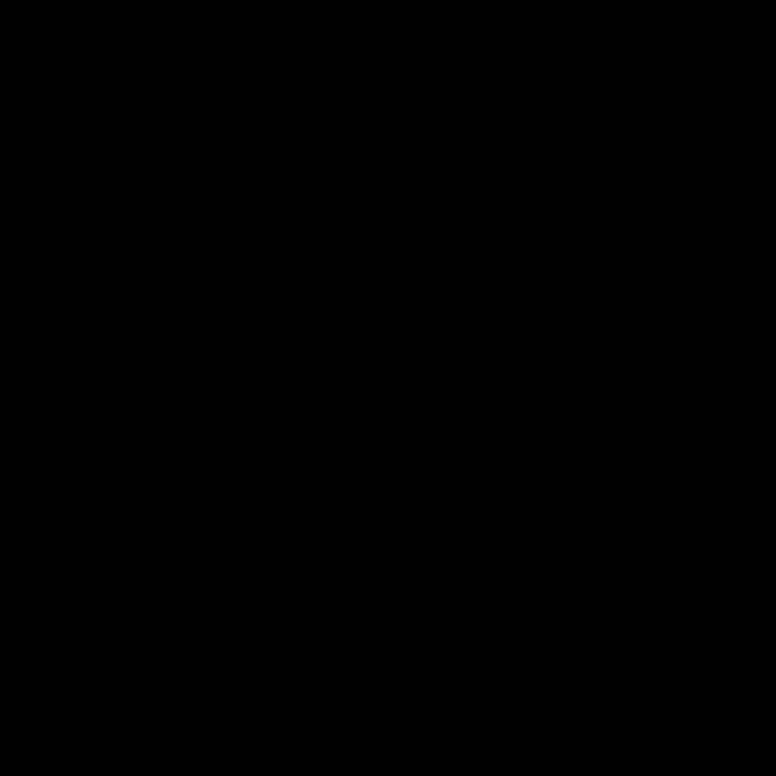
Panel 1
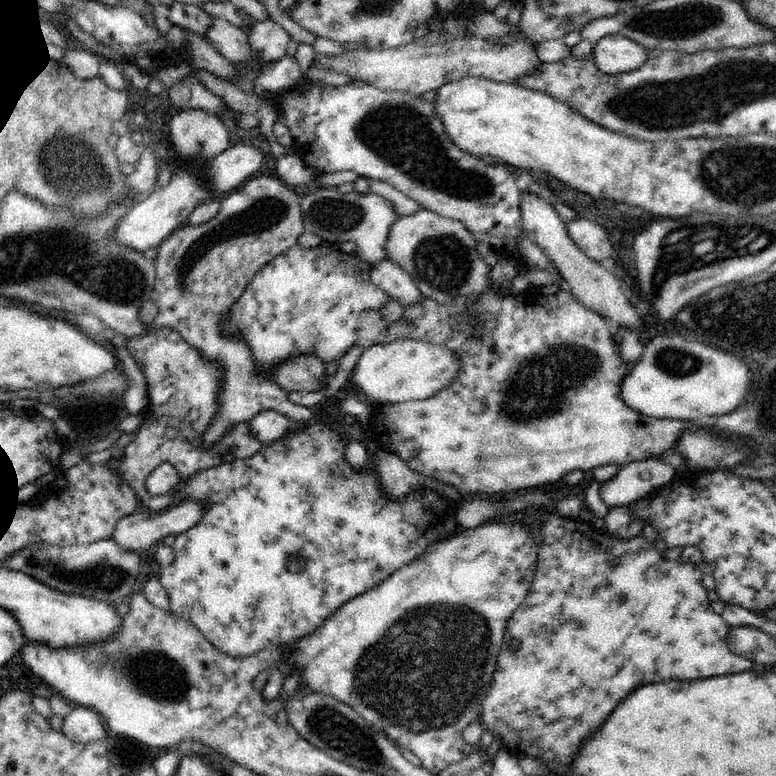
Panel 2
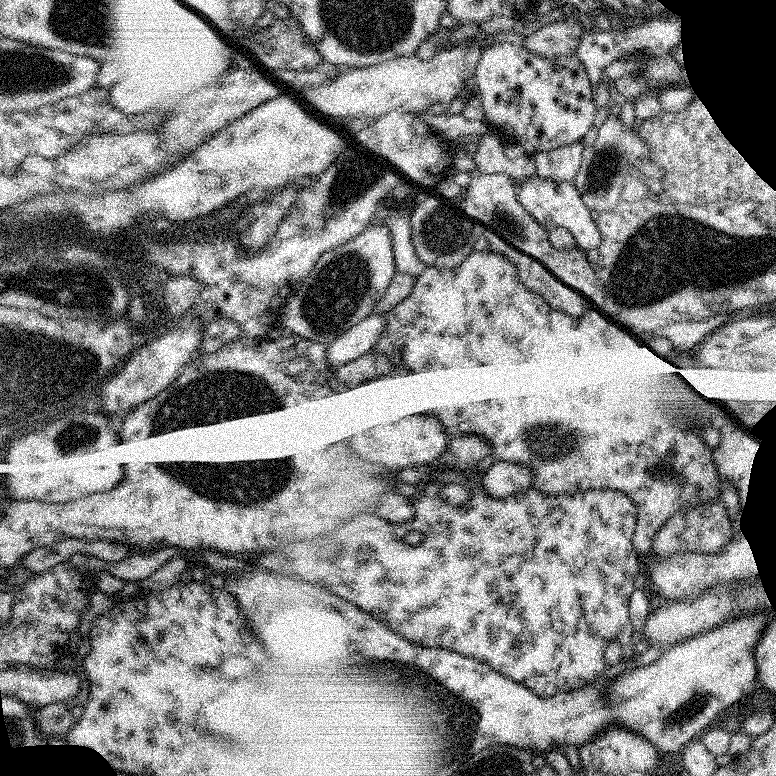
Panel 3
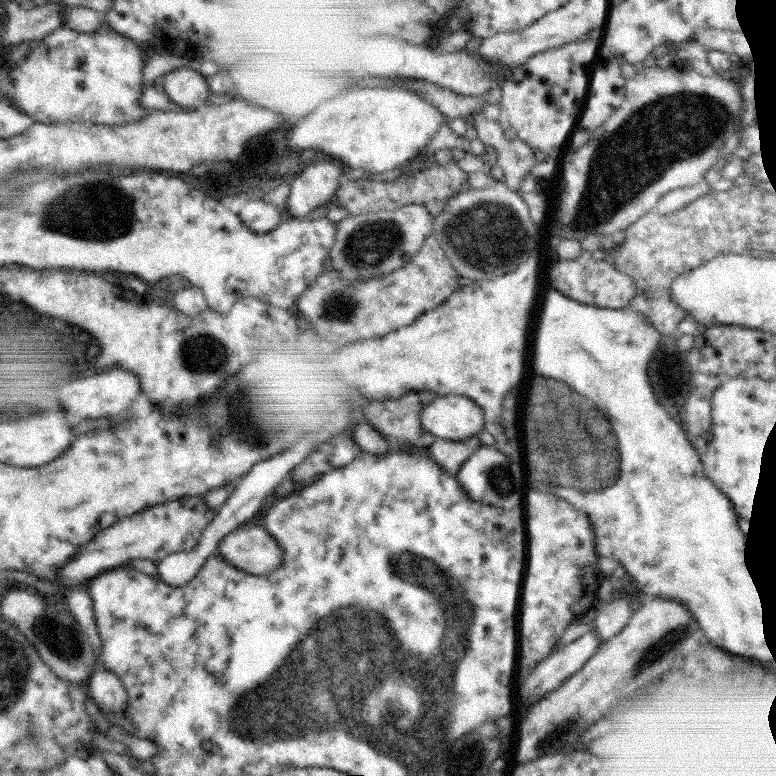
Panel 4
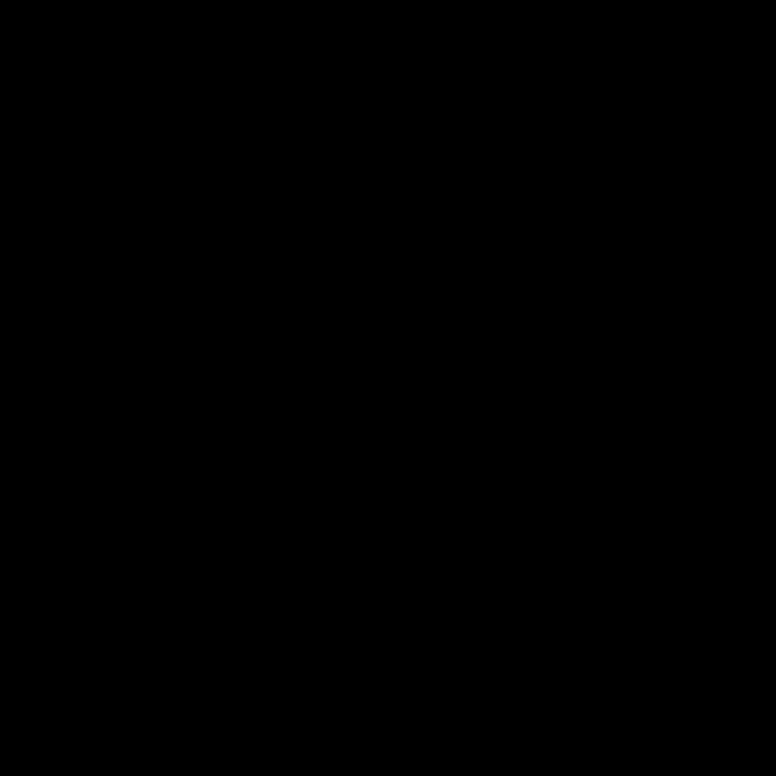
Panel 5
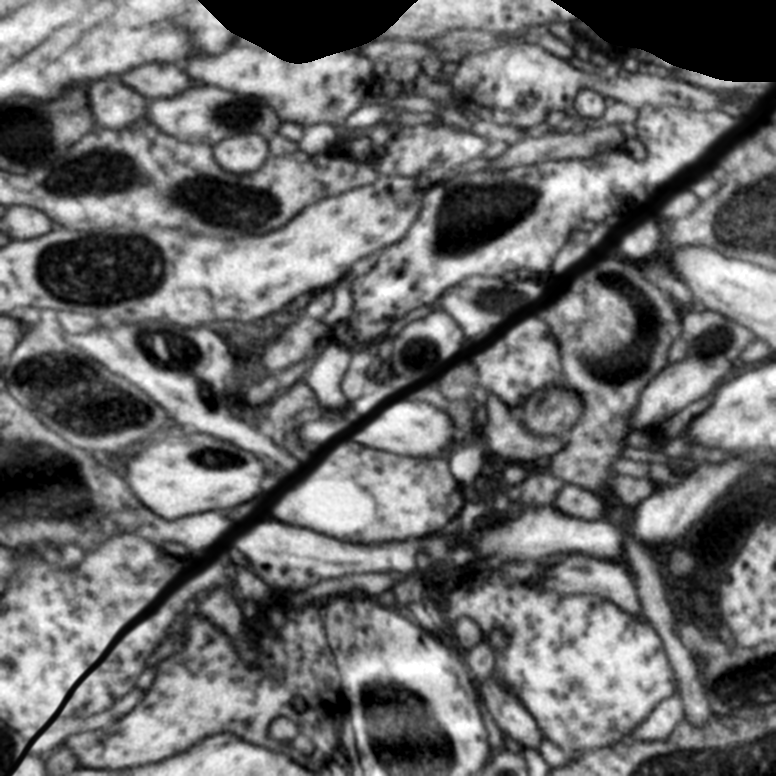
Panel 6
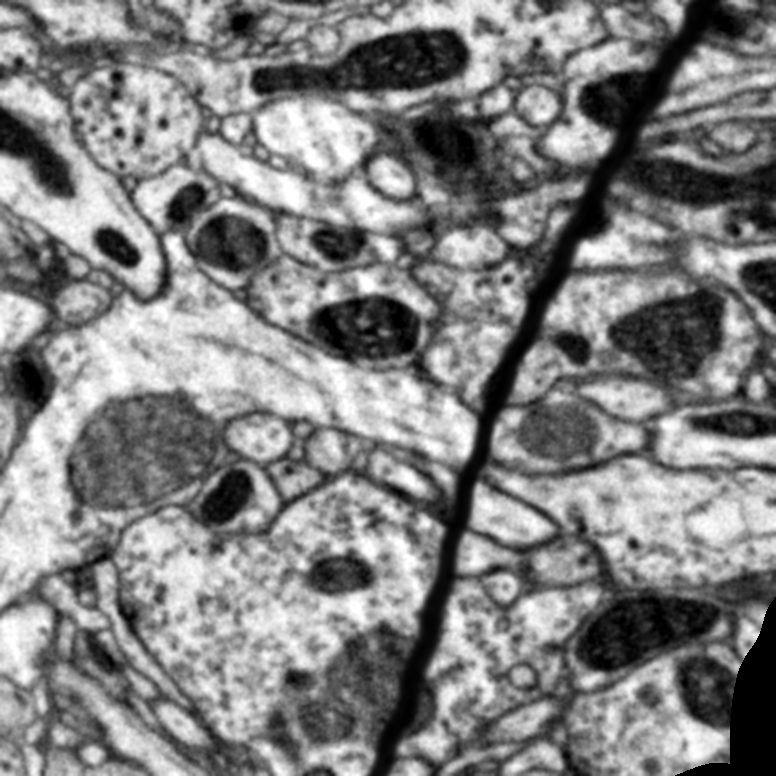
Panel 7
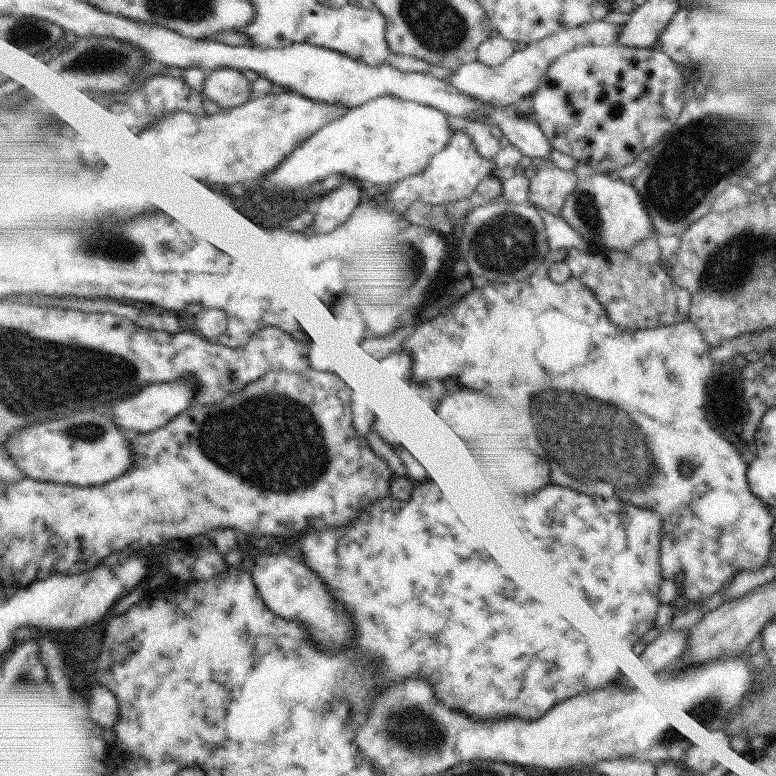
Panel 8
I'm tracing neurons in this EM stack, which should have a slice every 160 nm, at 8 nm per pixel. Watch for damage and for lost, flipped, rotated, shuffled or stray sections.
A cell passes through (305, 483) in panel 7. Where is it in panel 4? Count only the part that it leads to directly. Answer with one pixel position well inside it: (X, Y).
(451, 455)

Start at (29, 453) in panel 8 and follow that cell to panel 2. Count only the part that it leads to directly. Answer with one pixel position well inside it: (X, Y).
(672, 380)

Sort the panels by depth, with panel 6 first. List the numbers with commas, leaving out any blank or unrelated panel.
6, 2, 3, 8, 4, 7

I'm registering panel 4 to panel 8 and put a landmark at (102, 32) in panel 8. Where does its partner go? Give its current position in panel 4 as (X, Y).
(58, 19)

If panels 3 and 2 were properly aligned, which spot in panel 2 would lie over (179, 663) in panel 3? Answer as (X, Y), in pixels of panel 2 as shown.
(614, 595)

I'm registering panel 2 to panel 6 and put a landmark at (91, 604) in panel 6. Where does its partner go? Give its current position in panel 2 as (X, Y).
(764, 506)

